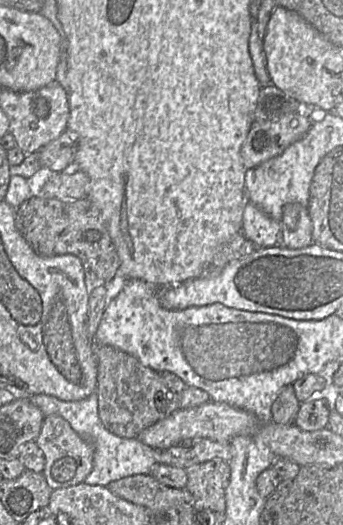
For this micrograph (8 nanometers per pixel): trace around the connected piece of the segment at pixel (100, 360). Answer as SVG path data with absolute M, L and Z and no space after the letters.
M110 345L96 346L95 354L98 413L111 433L122 438L137 438L144 429L181 409L179 394L165 385L158 372L144 366L133 355Z

